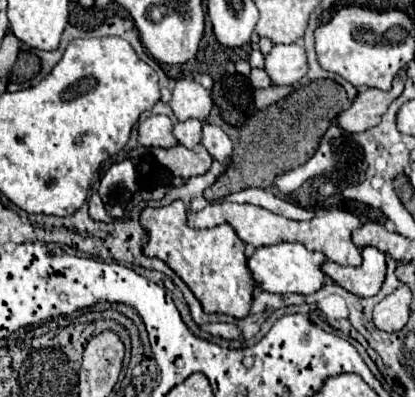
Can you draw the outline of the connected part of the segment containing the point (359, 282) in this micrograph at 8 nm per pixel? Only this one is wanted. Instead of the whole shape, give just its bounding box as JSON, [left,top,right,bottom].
[321,248,385,298]

